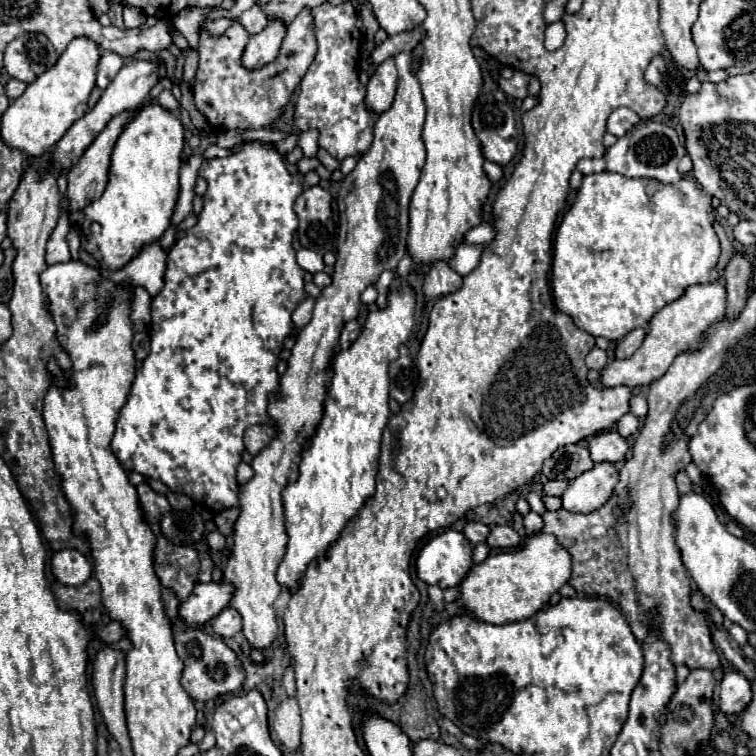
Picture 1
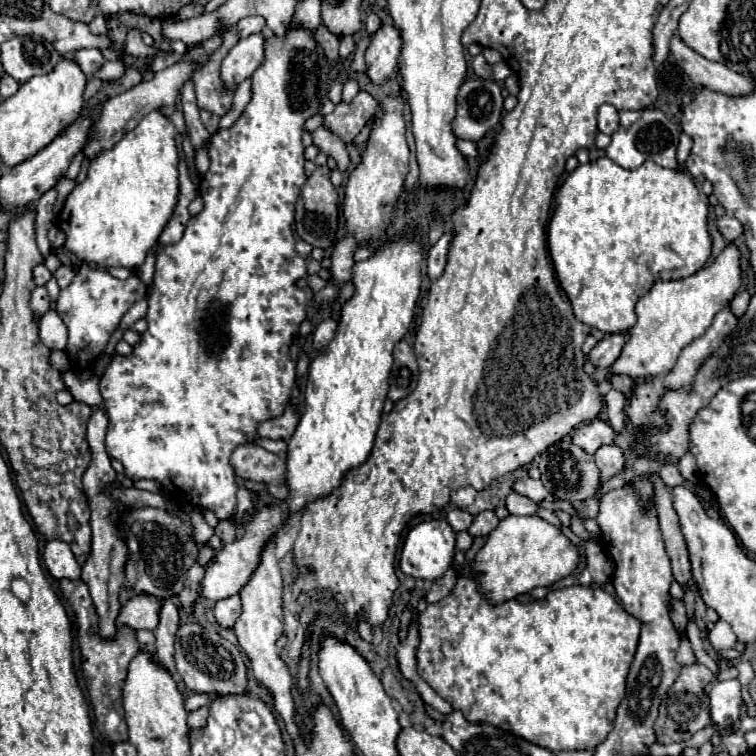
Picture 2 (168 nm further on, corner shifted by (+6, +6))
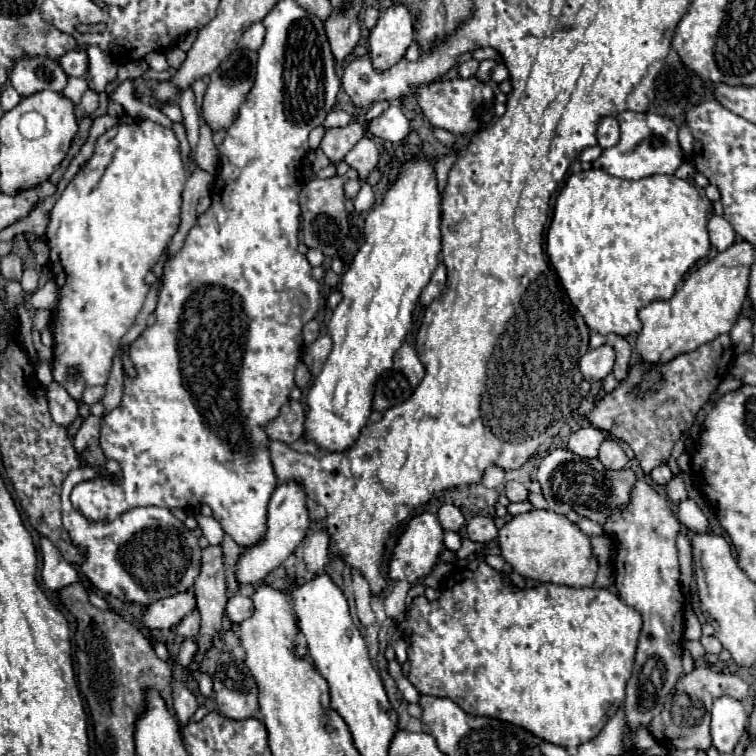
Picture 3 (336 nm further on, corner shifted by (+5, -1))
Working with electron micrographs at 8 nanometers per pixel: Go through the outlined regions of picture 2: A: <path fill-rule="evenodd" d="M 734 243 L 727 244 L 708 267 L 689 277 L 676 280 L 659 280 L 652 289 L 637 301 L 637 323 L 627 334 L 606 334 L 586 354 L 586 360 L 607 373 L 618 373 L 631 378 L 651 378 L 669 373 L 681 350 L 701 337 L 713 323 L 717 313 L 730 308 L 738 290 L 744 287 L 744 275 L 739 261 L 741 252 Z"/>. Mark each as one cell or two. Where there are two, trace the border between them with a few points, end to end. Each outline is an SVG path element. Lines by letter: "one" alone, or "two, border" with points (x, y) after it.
A: two, border (627, 334), (620, 354), (607, 371)

